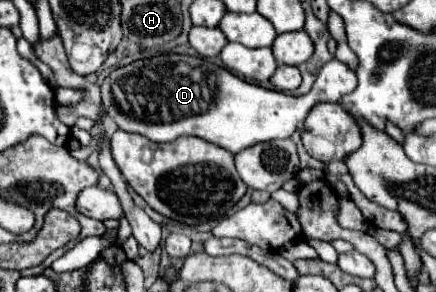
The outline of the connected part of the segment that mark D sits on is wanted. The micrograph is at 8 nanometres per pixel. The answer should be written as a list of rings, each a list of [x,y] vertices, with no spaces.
[[[173,53],[173,55],[157,55],[153,59],[133,61],[125,67],[111,71],[101,83],[101,103],[103,103],[105,115],[109,115],[117,123],[119,129],[145,135],[147,139],[151,139],[155,143],[169,143],[183,135],[197,135],[199,139],[215,143],[215,145],[227,149],[229,153],[239,153],[241,149],[257,145],[261,141],[291,137],[291,133],[305,121],[307,113],[311,111],[311,107],[317,101],[333,101],[333,103],[341,101],[341,97],[351,93],[355,87],[357,87],[357,75],[339,59],[331,59],[319,69],[313,89],[323,91],[323,99],[321,99],[321,93],[307,93],[303,97],[291,97],[291,95],[283,95],[279,91],[263,89],[263,87],[251,85],[251,83],[235,77],[227,69],[223,69],[207,59]]]

